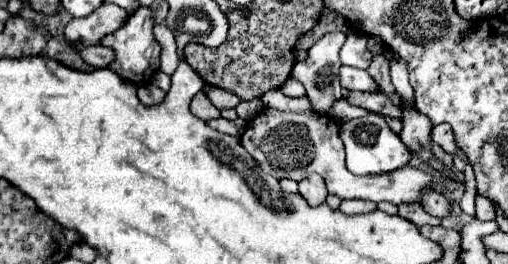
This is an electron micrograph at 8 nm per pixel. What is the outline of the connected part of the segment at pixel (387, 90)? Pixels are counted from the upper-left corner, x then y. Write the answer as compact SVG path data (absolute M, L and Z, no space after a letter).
M384 54L375 55L368 67L368 73L380 84L384 94L394 94L394 86L390 82L390 74L388 74L388 64L390 62L388 62L388 58Z

